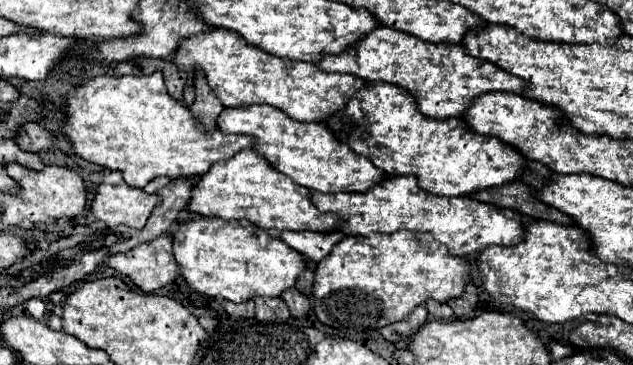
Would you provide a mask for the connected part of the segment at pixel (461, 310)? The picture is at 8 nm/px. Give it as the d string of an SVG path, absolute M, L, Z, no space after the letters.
M467 284L467 290L463 292L463 296L449 300L449 306L453 308L457 318L465 318L471 316L477 308L477 288L473 284Z

